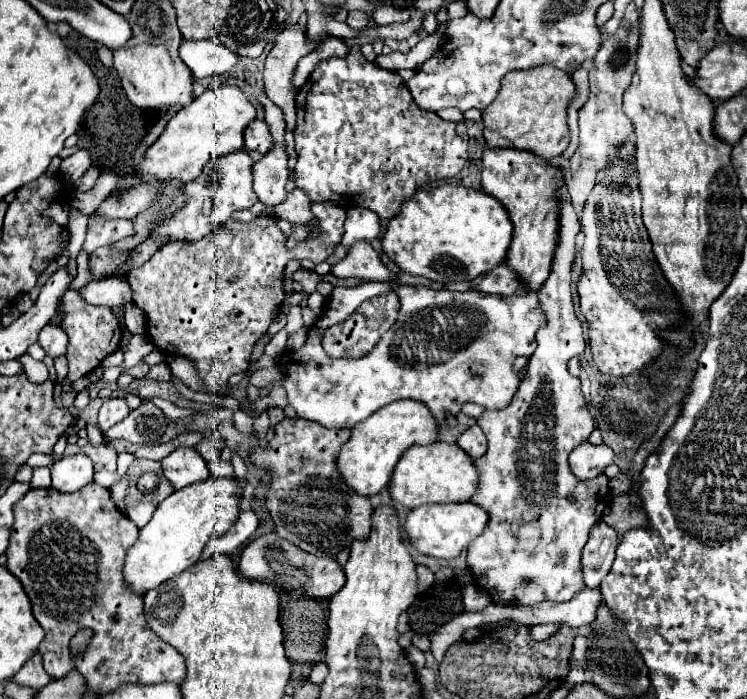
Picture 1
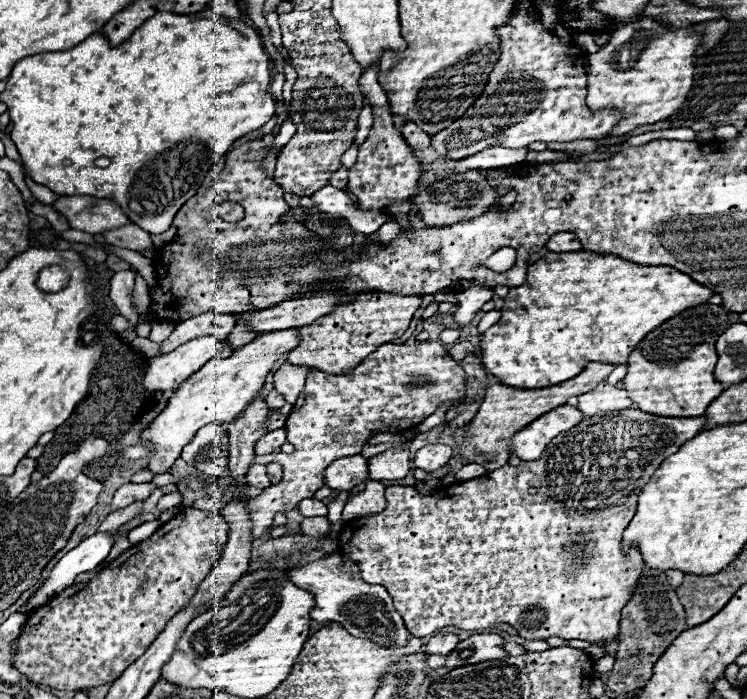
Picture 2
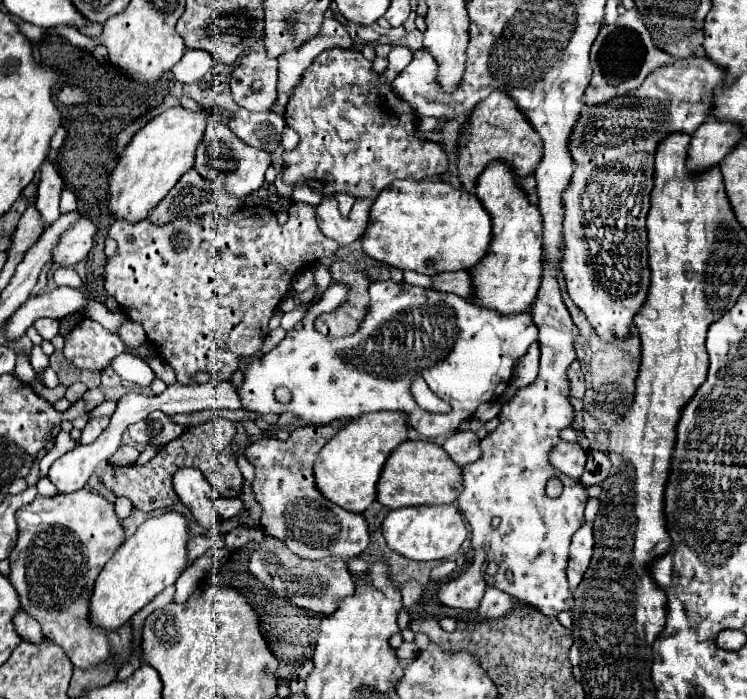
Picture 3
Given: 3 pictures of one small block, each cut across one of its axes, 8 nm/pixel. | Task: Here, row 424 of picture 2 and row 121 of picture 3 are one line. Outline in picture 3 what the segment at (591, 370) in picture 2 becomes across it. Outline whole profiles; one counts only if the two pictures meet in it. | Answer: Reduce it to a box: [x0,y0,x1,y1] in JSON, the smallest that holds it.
[456,92,542,192]

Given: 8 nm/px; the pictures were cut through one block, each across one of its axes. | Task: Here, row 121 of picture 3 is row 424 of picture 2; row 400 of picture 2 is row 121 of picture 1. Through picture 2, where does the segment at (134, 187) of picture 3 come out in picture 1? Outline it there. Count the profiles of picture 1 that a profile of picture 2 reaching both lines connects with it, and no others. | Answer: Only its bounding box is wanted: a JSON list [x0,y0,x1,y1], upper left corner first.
[136,86,256,184]

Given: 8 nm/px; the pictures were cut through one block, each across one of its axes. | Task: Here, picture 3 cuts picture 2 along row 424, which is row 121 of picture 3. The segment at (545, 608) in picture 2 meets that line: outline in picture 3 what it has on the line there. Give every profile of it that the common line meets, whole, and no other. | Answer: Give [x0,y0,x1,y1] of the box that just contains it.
[560,56,726,342]

